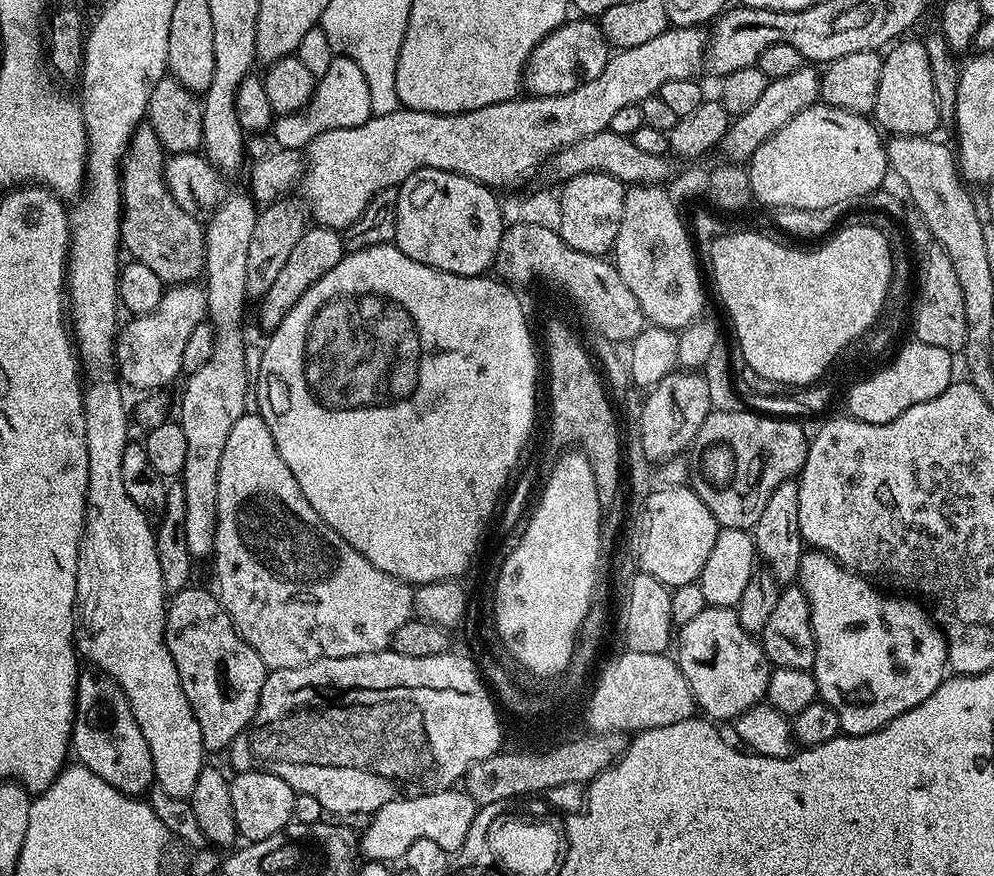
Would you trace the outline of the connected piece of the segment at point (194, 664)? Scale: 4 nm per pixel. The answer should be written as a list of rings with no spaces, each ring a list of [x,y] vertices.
[[[189,586],[180,592],[171,593],[164,613],[164,637],[170,650],[170,658],[174,658],[174,666],[178,666],[182,690],[186,690],[186,698],[194,710],[194,718],[198,718],[205,749],[209,753],[223,753],[232,747],[234,738],[238,738],[238,734],[242,734],[242,730],[246,730],[246,726],[254,718],[260,705],[266,669],[262,658],[258,658],[258,654],[237,632],[236,623],[220,605],[219,599],[211,591],[208,593],[206,589],[196,587]]]

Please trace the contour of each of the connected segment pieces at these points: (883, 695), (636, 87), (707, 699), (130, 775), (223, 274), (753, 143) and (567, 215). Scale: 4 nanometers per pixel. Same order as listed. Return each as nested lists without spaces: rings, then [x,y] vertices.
[[[805,551],[798,588],[810,610],[812,639],[816,641],[816,659],[810,671],[816,678],[819,699],[838,714],[840,731],[845,736],[870,734],[898,718],[898,714],[914,710],[914,706],[926,702],[946,678],[948,642],[935,619],[929,613],[927,616],[915,599],[899,600],[879,592],[875,586],[871,579],[848,571],[825,552]]]
[[[669,26],[643,46],[613,51],[606,70],[602,70],[598,78],[579,84],[566,94],[529,95],[528,100],[517,98],[458,114],[423,112],[401,106],[394,114],[373,116],[362,126],[326,130],[306,149],[303,199],[310,205],[311,219],[317,225],[347,230],[362,210],[366,210],[374,194],[396,188],[423,168],[453,172],[493,190],[514,188],[530,179],[536,166],[555,156],[561,148],[605,131],[610,118],[614,118],[622,106],[640,105],[674,78],[693,79],[705,60],[703,27]]]
[[[706,607],[698,618],[679,629],[674,656],[694,694],[697,709],[707,719],[713,722],[735,721],[737,716],[767,697],[773,665],[765,645],[756,640],[759,639],[753,633],[744,631],[735,608]]]
[[[81,671],[76,681],[76,717],[72,719],[70,748],[79,763],[127,796],[143,797],[157,779],[150,746],[130,710],[126,694],[99,671]]]
[[[251,195],[232,196],[221,200],[215,212],[207,217],[204,229],[206,254],[204,255],[203,275],[208,276],[206,291],[208,294],[207,319],[212,325],[216,341],[214,350],[197,372],[187,377],[188,385],[180,396],[180,416],[178,423],[186,434],[186,466],[178,480],[184,486],[186,494],[186,546],[193,558],[211,557],[216,550],[216,503],[218,502],[218,470],[222,466],[222,450],[230,438],[230,429],[238,418],[246,415],[247,404],[250,404],[250,368],[248,356],[244,353],[244,300],[249,299],[246,290],[246,261],[250,250],[250,241],[254,235],[254,222],[258,215],[258,205]]]
[[[805,66],[794,70],[794,74],[786,74],[786,78],[770,80],[756,105],[751,110],[746,110],[746,114],[735,117],[729,123],[728,133],[724,135],[722,145],[722,151],[728,155],[725,157],[732,162],[751,160],[754,150],[758,150],[758,146],[762,146],[766,138],[778,134],[778,130],[782,130],[782,126],[790,122],[790,118],[802,114],[802,110],[806,110],[820,100],[820,75],[815,67]]]
[[[590,172],[588,174],[578,174],[574,178],[563,181],[562,187],[564,189],[558,192],[561,204],[560,237],[574,250],[585,252],[591,256],[604,256],[607,253],[607,248],[609,251],[615,245],[618,238],[618,226],[622,226],[625,185],[605,172]]]

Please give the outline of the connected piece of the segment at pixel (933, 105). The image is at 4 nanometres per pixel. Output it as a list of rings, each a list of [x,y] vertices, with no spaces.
[[[912,38],[893,43],[883,53],[882,78],[871,115],[875,123],[892,136],[932,136],[940,128],[940,122],[930,59],[927,57],[923,39],[908,39]]]

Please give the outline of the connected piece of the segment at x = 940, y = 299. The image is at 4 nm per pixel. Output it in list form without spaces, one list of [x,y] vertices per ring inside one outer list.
[[[929,243],[928,257],[924,260],[924,273],[920,276],[920,293],[914,296],[914,311],[910,328],[916,331],[915,339],[926,346],[942,346],[942,350],[956,354],[966,342],[966,302],[962,302],[962,286],[954,274],[954,262],[941,244]]]

